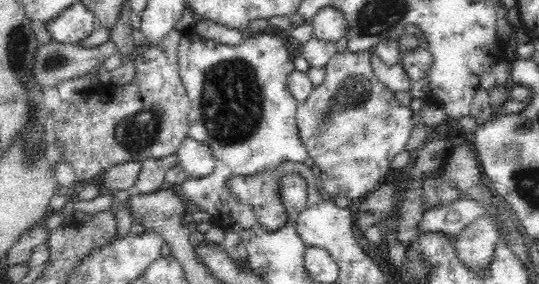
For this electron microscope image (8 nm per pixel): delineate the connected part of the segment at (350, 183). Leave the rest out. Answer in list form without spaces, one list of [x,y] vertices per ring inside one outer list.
[[[370,51],[337,52],[325,66],[326,74],[322,84],[313,87],[310,96],[297,108],[296,120],[300,140],[303,141],[309,157],[314,159],[324,184],[326,197],[344,197],[351,201],[366,197],[384,184],[389,172],[390,162],[396,154],[405,150],[405,144],[411,137],[413,126],[410,107],[401,105],[390,90],[375,75],[372,68]]]

